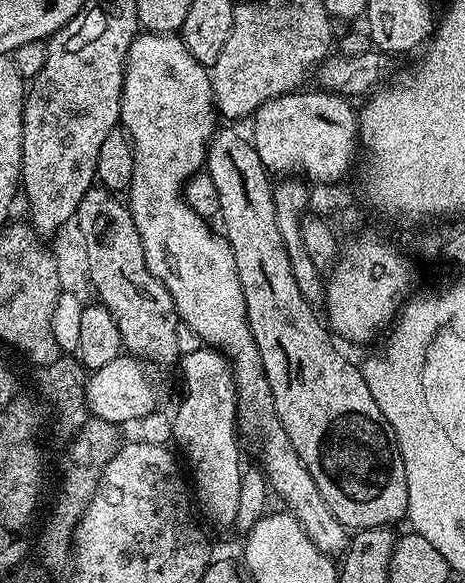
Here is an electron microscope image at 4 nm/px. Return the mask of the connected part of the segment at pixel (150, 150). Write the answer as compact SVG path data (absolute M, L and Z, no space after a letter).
M141 32L134 38L125 61L119 123L120 129L129 136L135 163L127 191L127 205L133 214L139 240L143 240L147 268L165 285L167 292L171 292L171 300L175 300L180 321L184 325L186 322L190 332L198 334L205 341L202 343L206 347L220 350L231 360L233 383L237 389L237 425L244 437L246 434L257 441L257 446L261 449L259 465L265 471L265 480L269 483L272 493L276 497L278 494L289 505L286 507L291 508L291 513L307 532L311 544L315 544L324 554L341 556L349 547L350 531L337 519L335 512L327 508L323 496L319 496L319 488L311 472L307 472L303 460L299 460L287 432L283 432L281 421L277 418L271 388L263 372L263 360L251 336L233 249L220 233L212 234L208 224L204 222L206 219L194 207L185 203L185 184L204 167L205 155L208 154L209 144L213 141L215 127L218 125L216 122L219 122L219 115L213 104L213 85L209 75L207 67L199 64L195 56L191 56L191 52L177 34Z

